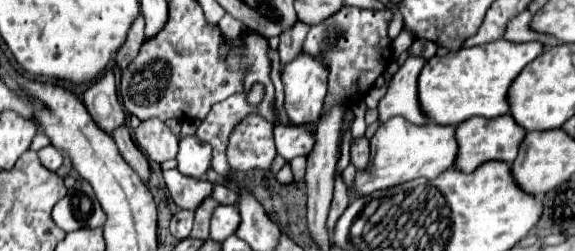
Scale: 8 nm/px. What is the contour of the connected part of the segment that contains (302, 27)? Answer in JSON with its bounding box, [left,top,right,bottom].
[280,21,308,67]

